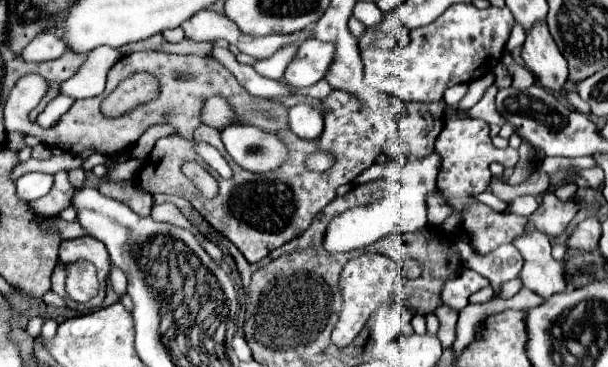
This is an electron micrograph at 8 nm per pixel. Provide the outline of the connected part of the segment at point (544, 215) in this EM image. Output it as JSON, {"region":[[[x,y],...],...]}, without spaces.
{"region":[[[552,190],[542,194],[542,204],[528,216],[528,222],[534,224],[540,232],[548,236],[560,236],[564,234],[570,220],[580,210],[580,198],[572,196],[566,202],[556,198]]]}

